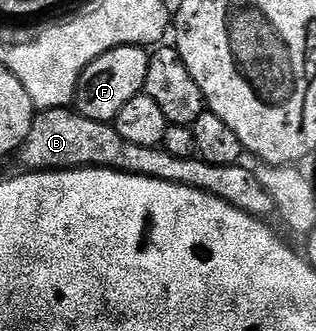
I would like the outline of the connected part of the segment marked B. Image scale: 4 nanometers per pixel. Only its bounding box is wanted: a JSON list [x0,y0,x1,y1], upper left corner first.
[18,107,276,217]

